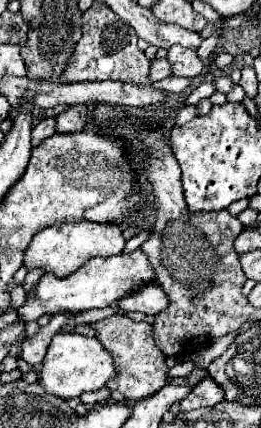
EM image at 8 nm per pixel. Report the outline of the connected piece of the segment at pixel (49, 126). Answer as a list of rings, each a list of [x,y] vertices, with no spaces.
[[[47,117],[47,119],[43,119],[41,123],[37,123],[37,125],[33,127],[31,143],[35,145],[35,143],[43,141],[45,137],[49,137],[49,135],[53,135],[53,133],[55,133],[55,117]]]

